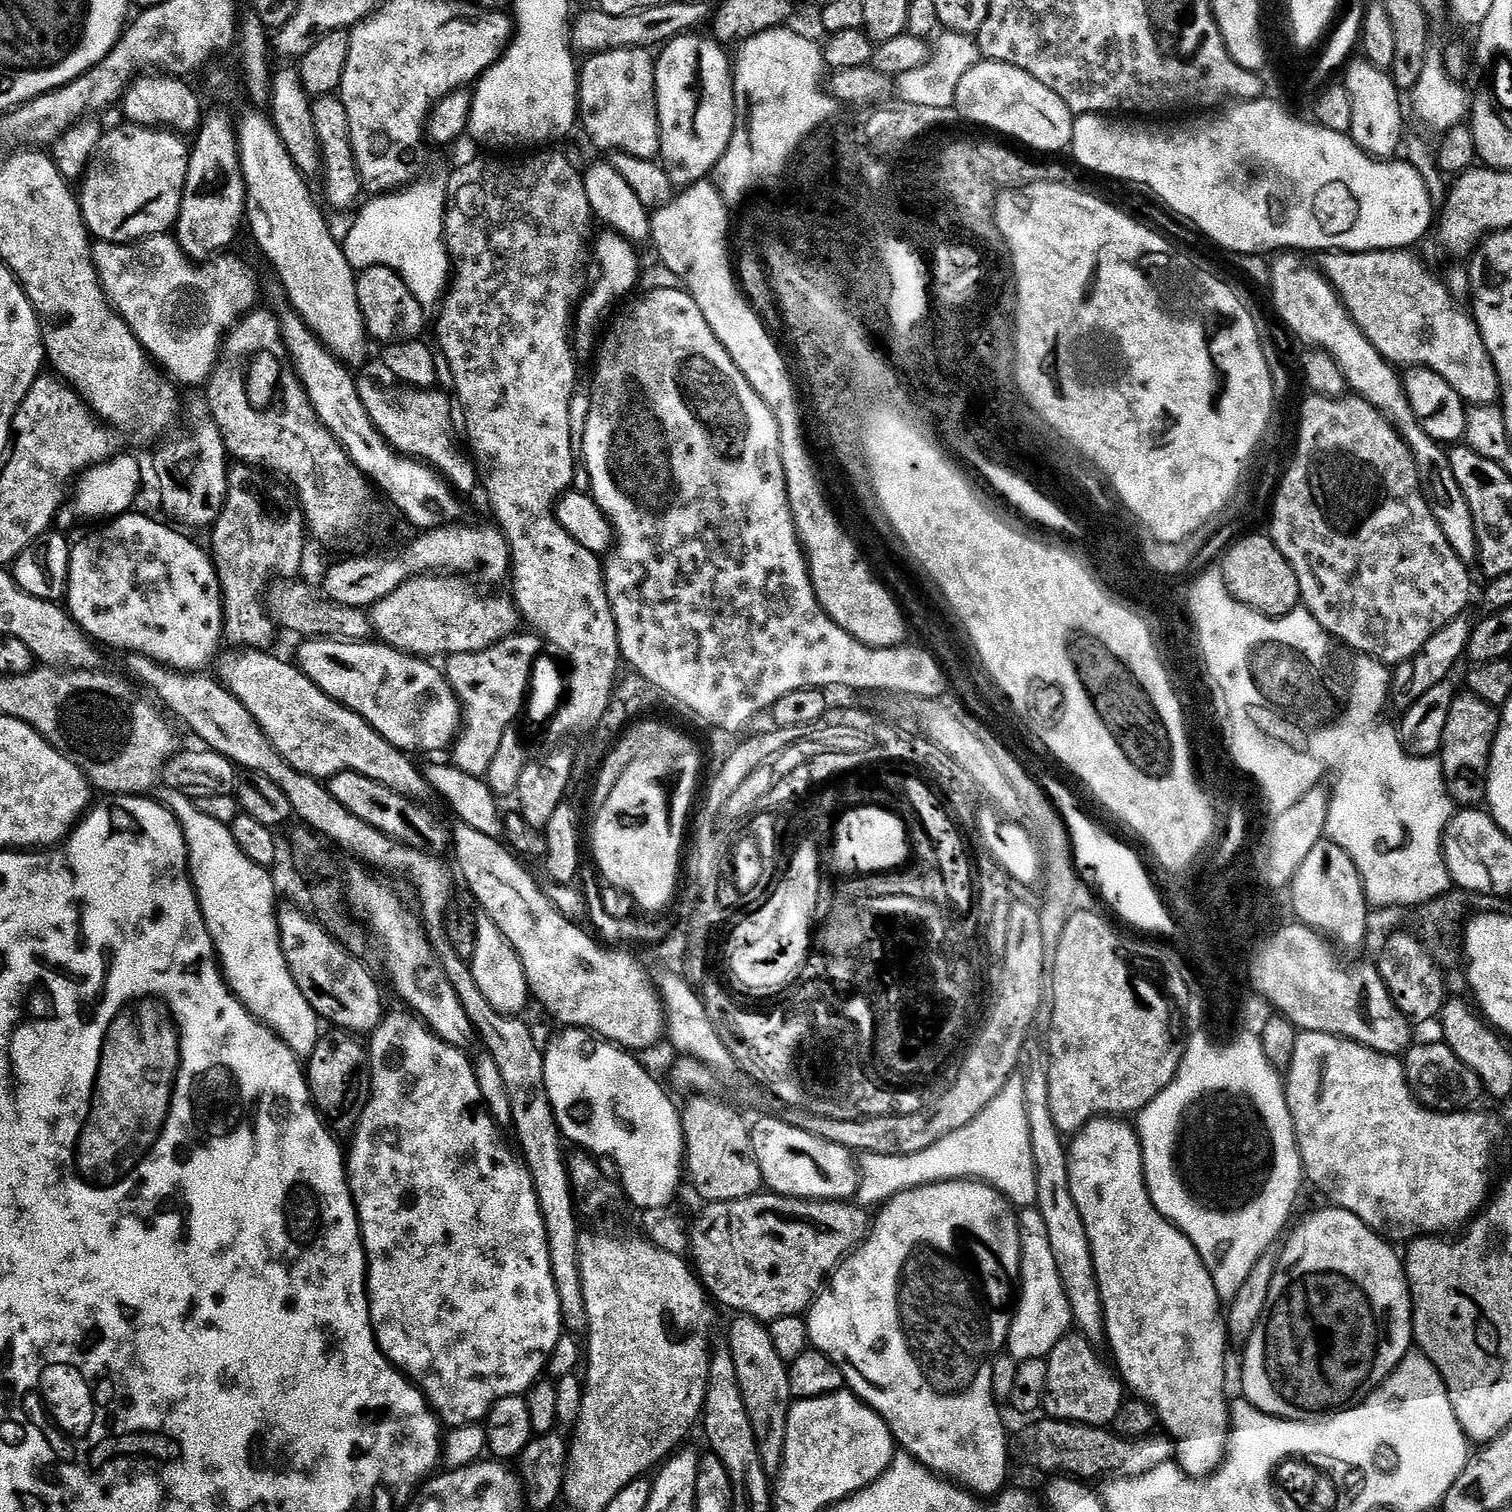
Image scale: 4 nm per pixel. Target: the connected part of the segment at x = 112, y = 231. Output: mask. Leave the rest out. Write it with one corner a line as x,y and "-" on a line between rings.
129,123
127,125
127,127
128,128
120,128
117,130
117,132
110,133
109,136
107,133
106,139
103,141
103,144
102,144
102,152
103,152
103,148
104,148
104,157
101,158
100,164
94,165
93,168
89,170
88,177
86,177
84,180
84,189
82,189
82,190
79,189
79,192
78,192
78,199
80,201
80,210
81,210
81,212
84,213
84,223
88,225
89,233
91,233
91,235
93,237
95,237
95,239
97,241
100,241
100,242
103,242
106,244
130,244
133,242
139,242
142,240
146,240
146,239
148,239
149,236
159,236
161,234
167,233
169,230
175,229
176,222
180,218
180,210
181,210
181,208
184,207
184,198
186,195
186,189
184,189
184,187
187,186
188,180
189,180
189,184
190,184
190,164
189,164
189,168
188,168
188,148
186,145
183,144
182,141
180,141
183,139
181,139
181,137
179,135
177,135
177,133
175,133
171,130
161,130
158,128
146,128
139,124
133,124
133,123

